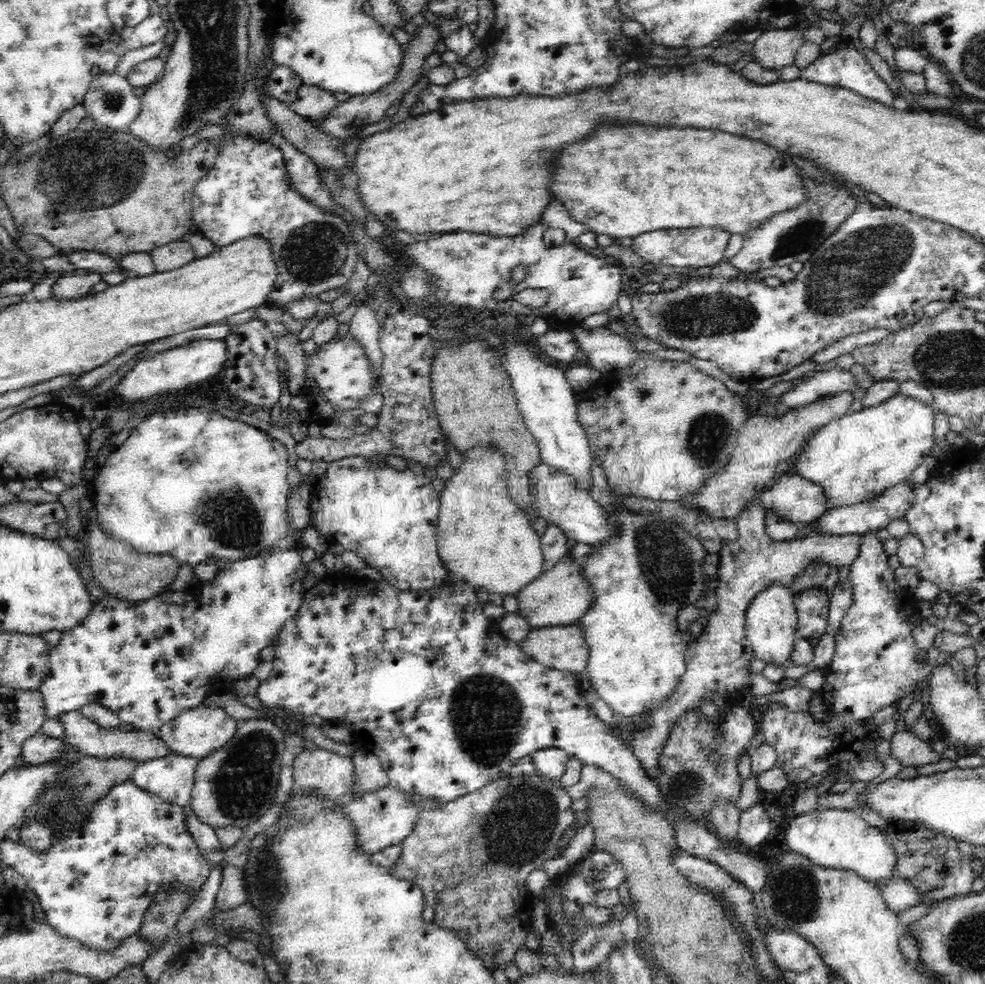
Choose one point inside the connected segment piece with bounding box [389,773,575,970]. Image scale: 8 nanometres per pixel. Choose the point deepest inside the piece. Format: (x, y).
(497, 835)

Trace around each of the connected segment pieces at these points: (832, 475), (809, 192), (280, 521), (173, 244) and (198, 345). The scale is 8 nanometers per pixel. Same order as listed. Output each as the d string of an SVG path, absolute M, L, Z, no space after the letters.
M896 393L894 396L886 399L884 402L878 403L878 406L871 406L870 408L862 408L859 411L849 412L848 414L841 416L840 418L827 422L824 426L818 429L818 432L814 434L812 440L806 440L806 444L802 446L802 450L798 453L798 458L794 462L794 470L798 472L798 475L806 480L813 482L815 486L821 488L822 493L825 494L826 506L828 509L838 508L838 506L850 506L852 504L858 504L858 502L864 502L871 498L881 495L887 488L896 486L899 482L908 481L910 474L922 464L926 457L931 456L931 450L934 439L934 406L929 406L901 393Z
M806 174L800 176L802 185L805 186L806 200L790 210L770 215L770 218L765 218L754 230L743 234L742 248L734 257L729 258L731 264L742 274L772 266L789 266L792 262L805 263L818 246L844 224L858 205L856 198L846 188L830 186L826 182L808 178Z
M178 408L178 410L164 410L146 414L144 420L132 429L132 434L122 446L114 447L110 455L100 466L100 472L94 476L94 484L90 486L90 498L94 500L94 520L102 526L103 532L111 538L132 544L136 552L142 554L169 554L174 555L182 564L192 568L197 564L224 564L238 562L246 558L254 558L262 552L284 545L287 528L287 494L291 491L286 481L289 470L288 452L286 446L274 440L261 429L241 422L220 416L218 412L202 412L198 408Z
M182 239L170 241L154 248L150 254L156 273L182 268L182 266L197 259L190 243Z
M194 340L187 344L158 351L138 363L126 373L126 376L116 384L114 394L128 404L136 404L142 400L150 400L168 392L178 392L196 384L207 382L220 371L224 370L228 346L222 340Z

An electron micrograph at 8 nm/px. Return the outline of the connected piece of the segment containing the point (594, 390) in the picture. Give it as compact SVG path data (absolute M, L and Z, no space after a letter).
M648 357L632 362L628 367L622 367L617 371L606 372L589 388L575 393L578 401L578 422L584 427L589 439L590 454L596 455L600 459L600 465L604 469L605 482L609 488L618 495L634 496L655 501L680 501L686 504L693 497L694 490L698 490L707 478L710 478L718 469L723 468L734 451L739 436L739 430L743 427L748 418L744 411L740 396L730 392L726 385L715 380L712 376L702 374L692 361L660 361L658 358Z

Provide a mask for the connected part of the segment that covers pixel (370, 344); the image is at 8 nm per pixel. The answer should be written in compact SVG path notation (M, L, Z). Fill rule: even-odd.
M363 303L361 308L358 308L356 314L349 323L349 333L356 338L358 345L362 347L366 358L372 363L372 375L379 382L381 367L383 364L384 355L379 348L379 333L381 327L377 320L375 312L371 310L367 303Z

